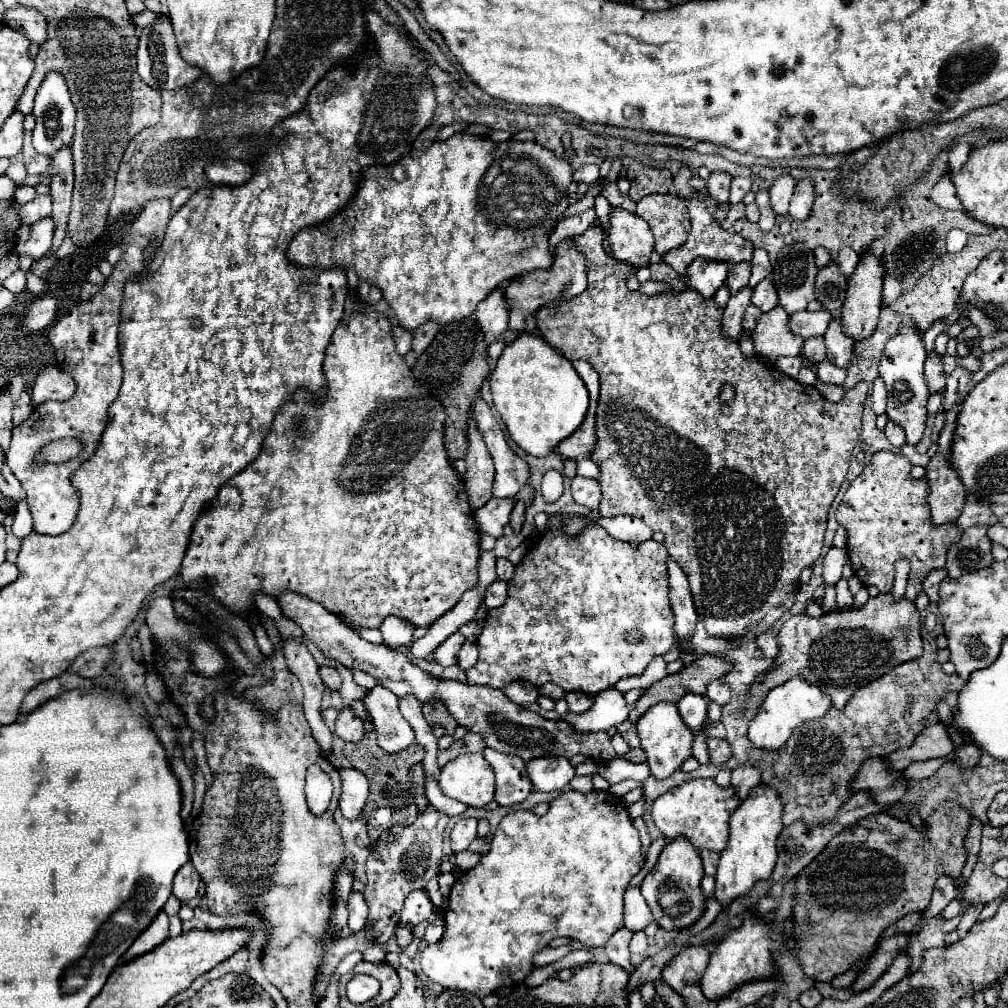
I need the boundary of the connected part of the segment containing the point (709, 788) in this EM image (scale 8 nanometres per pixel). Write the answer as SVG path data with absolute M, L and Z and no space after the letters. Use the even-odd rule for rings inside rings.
M690 780L682 786L672 788L670 792L662 794L652 804L652 820L654 824L664 832L666 838L686 838L690 840L698 850L708 848L714 852L722 852L728 842L728 818L738 808L740 798L734 792L732 786L722 788L714 780Z

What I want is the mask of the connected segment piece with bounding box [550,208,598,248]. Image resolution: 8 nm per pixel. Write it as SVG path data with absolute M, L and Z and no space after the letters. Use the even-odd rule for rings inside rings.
M594 208L584 210L584 212L580 212L580 214L574 214L574 216L570 216L570 218L564 218L564 220L556 226L556 230L552 232L552 236L550 236L552 248L556 248L556 244L562 242L562 240L566 240L566 238L578 236L580 232L584 232L586 228L590 228L592 224L596 224L596 220L598 220L598 216L596 216L596 210L594 210Z

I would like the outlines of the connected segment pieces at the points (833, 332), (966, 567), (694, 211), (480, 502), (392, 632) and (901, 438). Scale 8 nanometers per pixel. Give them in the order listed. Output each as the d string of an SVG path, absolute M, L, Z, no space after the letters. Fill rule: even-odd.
M832 318L830 320L828 330L824 334L824 340L826 340L828 360L832 360L834 364L840 364L840 368L846 368L848 360L852 358L852 344L854 344L854 340L844 334L840 318Z
M972 526L962 534L962 540L948 550L946 570L950 578L958 578L968 572L990 568L994 562L992 542L986 536L986 526Z
M692 198L688 200L688 212L690 212L690 218L692 218L692 230L690 230L690 236L688 240L682 244L682 248L674 248L672 252L664 254L664 262L670 264L680 276L686 276L686 268L694 262L694 258L708 258L708 260L724 260L724 262L730 262L730 264L738 264L738 262L750 262L752 260L752 242L742 238L740 234L730 234L726 230L722 230L712 214L706 210L706 206L698 200L698 198Z
M470 414L470 424L468 424L468 440L470 440L470 448L464 458L464 462L466 462L464 484L466 484L466 492L470 496L472 508L478 510L492 498L494 462L492 462L490 452L486 450L486 444L476 428L476 420L472 414Z
M386 616L382 626L380 626L384 644L394 646L410 646L414 642L412 632L414 632L414 624L404 622L402 618L394 618L394 616Z
M888 422L888 426L886 426L884 432L886 432L888 440L890 440L894 446L904 446L904 444L906 444L906 436L904 436L904 428L902 428L902 426Z

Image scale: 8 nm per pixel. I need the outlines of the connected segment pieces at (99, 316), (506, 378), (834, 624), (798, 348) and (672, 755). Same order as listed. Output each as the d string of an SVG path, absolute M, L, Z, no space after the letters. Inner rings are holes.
M158 198L150 200L144 210L136 216L134 224L130 226L130 232L122 240L124 256L114 266L112 276L104 284L102 292L96 294L86 304L76 304L70 312L60 316L56 324L48 330L48 340L56 348L56 360L58 368L67 371L76 382L74 397L66 402L46 402L36 406L32 412L30 422L22 422L14 428L14 442L8 450L8 466L12 474L20 480L26 492L26 500L34 518L34 532L58 536L66 532L78 512L78 496L76 490L70 484L72 472L86 462L94 450L96 444L106 428L108 420L108 406L116 400L120 386L122 386L122 364L120 363L120 350L118 350L118 324L120 324L120 308L122 308L122 294L124 284L134 274L144 270L144 248L150 240L160 242L162 234L170 220L170 198ZM60 438L76 438L84 444L80 456L64 462L64 464L46 464L46 466L34 466L34 456L40 452L42 446L46 446L52 440Z
M520 334L504 348L490 376L490 388L512 440L536 458L550 454L586 418L588 390L572 368L572 362L546 344L544 338L532 334Z
M892 592L878 594L858 610L836 610L820 618L796 614L778 632L778 642L780 656L768 670L766 680L754 684L750 694L766 696L768 690L798 674L810 684L820 686L836 708L844 708L852 694L864 684L874 682L898 664L922 654L920 612L912 600L894 600Z
M772 310L770 314L762 316L756 330L752 330L756 352L770 362L778 360L780 356L798 356L802 352L804 338L788 332L788 324L784 324L784 320L788 320L784 310Z
M660 702L656 706L652 706L650 710L646 710L646 714L636 722L638 726L638 736L642 740L642 750L648 756L648 766L652 776L656 778L668 778L674 770L678 770L682 766L684 760L688 760L692 756L692 730L686 728L684 720L680 718L678 706L672 702Z

